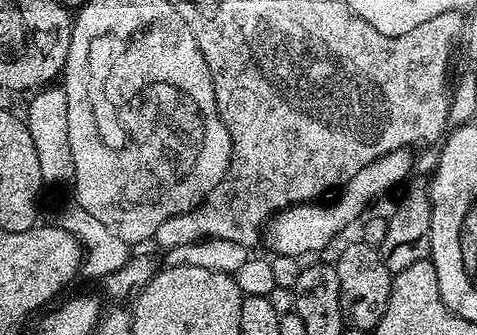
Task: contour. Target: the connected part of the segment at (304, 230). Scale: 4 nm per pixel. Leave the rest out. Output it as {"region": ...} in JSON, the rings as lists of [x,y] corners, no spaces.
{"region":[[[397,149],[371,161],[340,187],[333,202],[314,200],[280,210],[269,219],[263,234],[264,241],[269,241],[270,248],[285,258],[301,258],[304,254],[313,254],[316,250],[331,245],[339,233],[364,217],[371,202],[391,191],[410,174],[413,168],[411,154],[410,149]]]}

